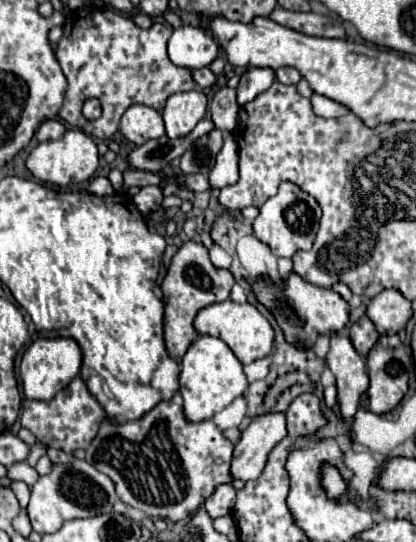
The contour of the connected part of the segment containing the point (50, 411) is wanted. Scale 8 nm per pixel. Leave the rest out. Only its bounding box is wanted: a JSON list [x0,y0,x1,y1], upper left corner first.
[19,377,105,453]

